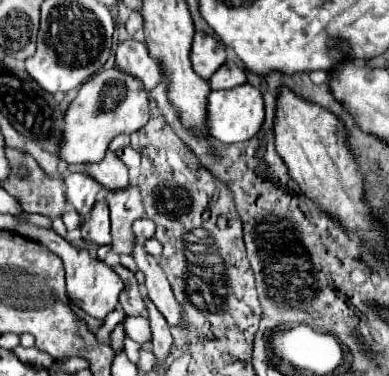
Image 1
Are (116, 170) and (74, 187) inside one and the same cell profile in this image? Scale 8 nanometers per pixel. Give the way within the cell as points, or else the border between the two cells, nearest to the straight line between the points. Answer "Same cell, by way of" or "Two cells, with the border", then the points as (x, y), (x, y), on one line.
Two cells, with the border (67, 173), (82, 172), (88, 174), (97, 182), (100, 182), (100, 185), (103, 185), (103, 188)

